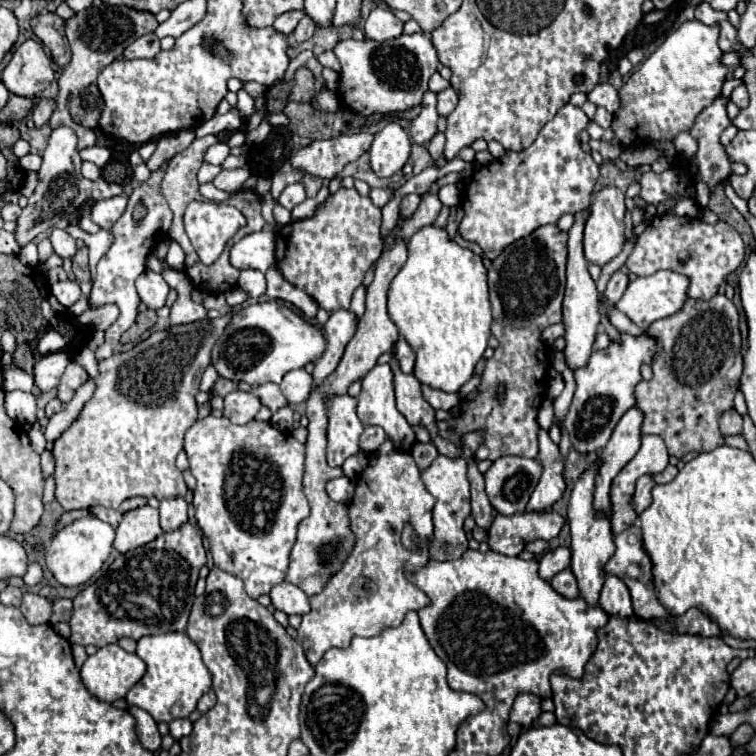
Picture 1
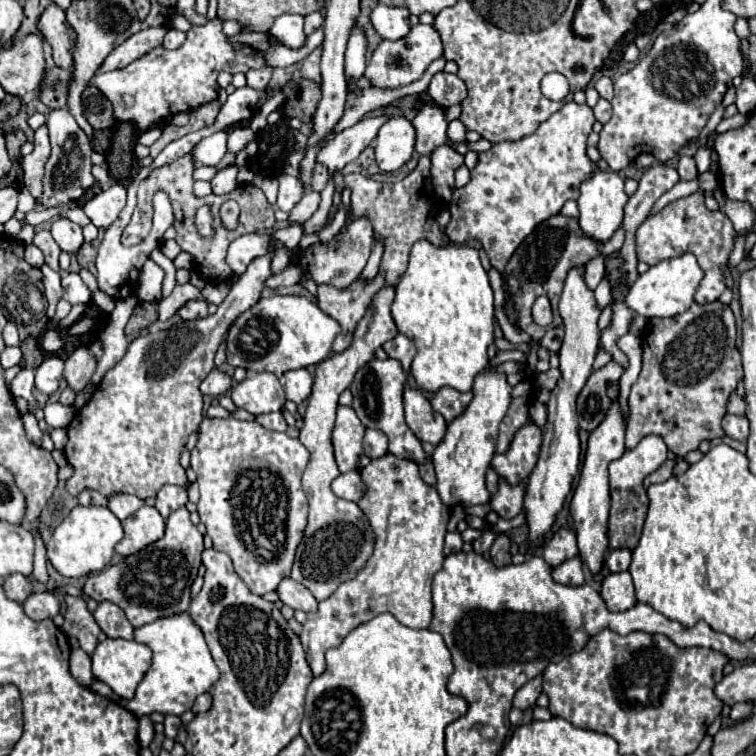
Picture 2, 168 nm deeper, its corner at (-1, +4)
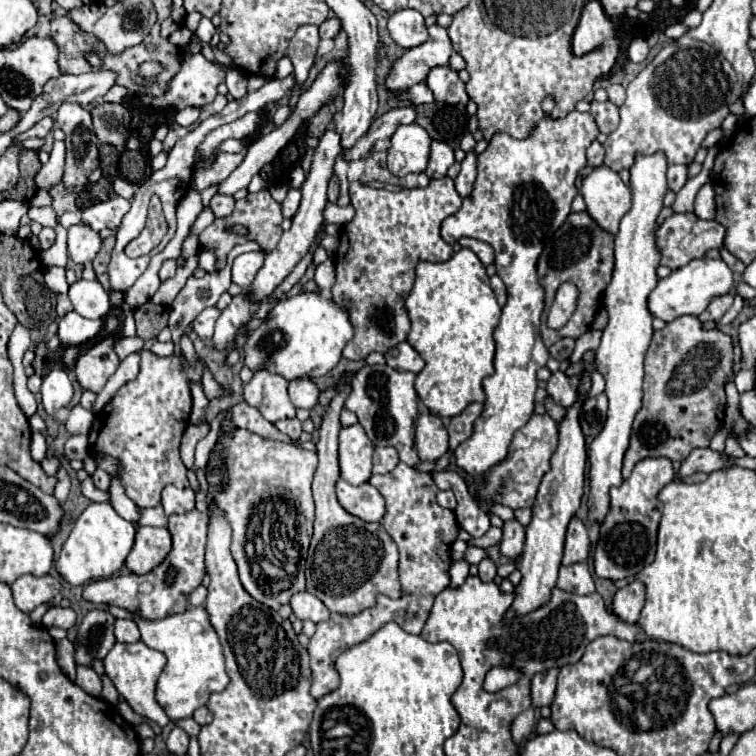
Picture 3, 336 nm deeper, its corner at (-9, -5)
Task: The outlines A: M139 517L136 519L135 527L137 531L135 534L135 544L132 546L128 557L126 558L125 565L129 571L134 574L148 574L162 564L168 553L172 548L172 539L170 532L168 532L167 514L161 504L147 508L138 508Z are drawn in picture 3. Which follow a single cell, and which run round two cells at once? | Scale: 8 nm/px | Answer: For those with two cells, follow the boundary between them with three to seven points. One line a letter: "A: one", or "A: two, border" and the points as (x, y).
A: two, border (137, 527), (143, 525), (166, 527)

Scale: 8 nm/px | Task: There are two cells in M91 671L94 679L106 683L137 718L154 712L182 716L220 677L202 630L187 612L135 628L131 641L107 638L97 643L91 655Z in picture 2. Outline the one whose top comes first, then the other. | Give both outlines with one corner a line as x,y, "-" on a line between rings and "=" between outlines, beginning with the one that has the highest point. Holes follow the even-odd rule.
187,612
172,617
162,617
143,627
135,628
133,641
147,645
152,650
150,668
138,684
133,699
124,701
125,709
137,718
153,714
182,716
192,709
196,698
210,692
220,677
220,671
206,644
200,627
=
107,638
105,641
97,643
96,649
92,652
92,676
94,679
106,683
121,698
122,702
133,699
138,684
150,668
152,655
152,650
147,645
142,645
137,641

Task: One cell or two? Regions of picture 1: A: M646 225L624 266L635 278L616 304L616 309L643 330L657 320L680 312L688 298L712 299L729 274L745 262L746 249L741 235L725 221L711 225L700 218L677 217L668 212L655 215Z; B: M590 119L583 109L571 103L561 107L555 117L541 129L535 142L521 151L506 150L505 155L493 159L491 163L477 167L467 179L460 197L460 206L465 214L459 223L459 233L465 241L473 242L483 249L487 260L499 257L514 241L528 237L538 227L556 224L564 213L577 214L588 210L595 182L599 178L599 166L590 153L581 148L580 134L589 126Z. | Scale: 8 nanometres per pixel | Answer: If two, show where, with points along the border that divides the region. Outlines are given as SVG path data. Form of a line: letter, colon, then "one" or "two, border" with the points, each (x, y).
A: two, border (635, 277), (650, 274), (660, 268), (675, 270), (689, 280), (688, 297)
B: one

